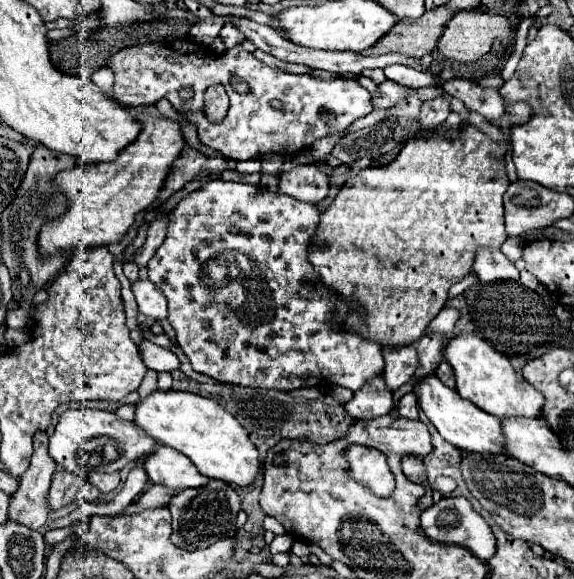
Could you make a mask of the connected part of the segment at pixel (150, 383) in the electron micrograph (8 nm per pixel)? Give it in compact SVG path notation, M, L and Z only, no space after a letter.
M149 368L147 374L145 374L145 378L143 378L143 382L141 382L141 386L139 386L139 394L141 394L141 398L147 396L149 392L153 392L155 388L157 388L157 372Z

